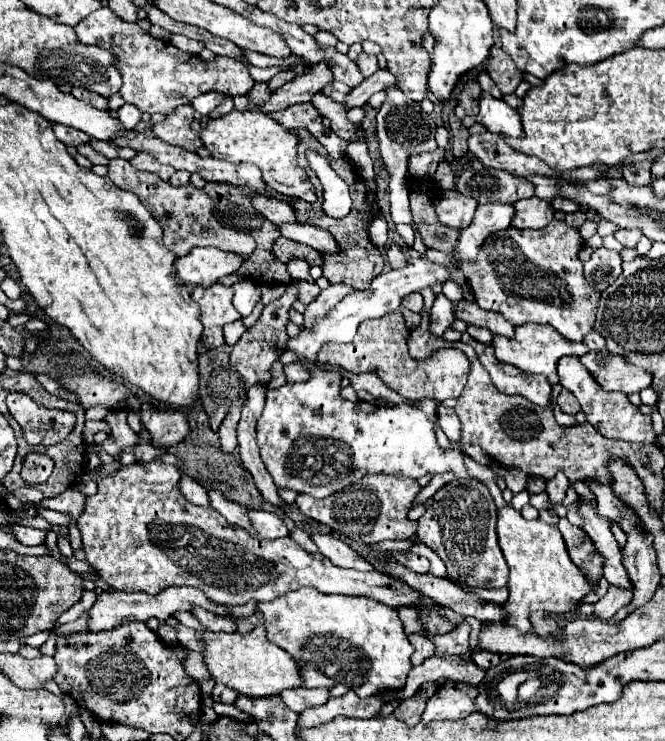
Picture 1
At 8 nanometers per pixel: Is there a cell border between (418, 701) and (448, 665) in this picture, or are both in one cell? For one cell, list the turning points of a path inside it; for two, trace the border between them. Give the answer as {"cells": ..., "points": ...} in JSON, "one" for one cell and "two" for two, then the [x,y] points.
{"cells":"two","points":[[401,700],[405,700],[406,698],[411,698],[412,696],[414,696],[414,694],[420,689],[420,686],[423,684],[423,681],[437,682]]}

